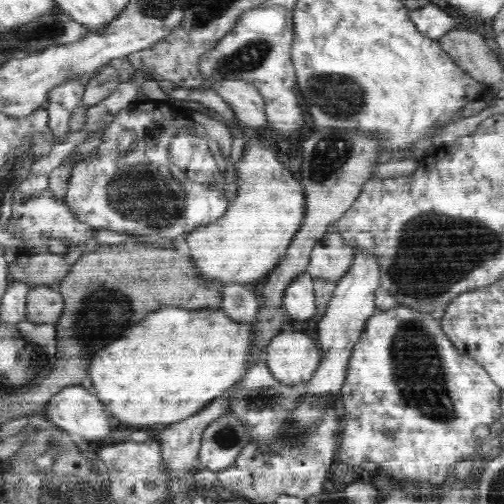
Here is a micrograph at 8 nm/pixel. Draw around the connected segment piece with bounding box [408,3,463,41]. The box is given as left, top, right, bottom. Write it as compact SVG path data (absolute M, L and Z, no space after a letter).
M433 3L419 9L408 10L408 17L427 39L436 41L442 39L442 36L452 28L463 28L462 18L451 16L442 7Z

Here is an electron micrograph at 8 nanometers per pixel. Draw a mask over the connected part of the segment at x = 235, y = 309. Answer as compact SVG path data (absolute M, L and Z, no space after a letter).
M232 283L225 286L222 294L221 310L238 323L250 323L252 324L256 320L257 313L261 307L256 297L256 293L248 288L246 284Z

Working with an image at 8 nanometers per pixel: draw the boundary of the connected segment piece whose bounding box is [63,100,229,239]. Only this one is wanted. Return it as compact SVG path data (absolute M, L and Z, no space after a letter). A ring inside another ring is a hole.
M150 100L132 102L126 110L120 110L112 124L105 128L102 134L102 146L98 146L94 153L73 166L68 191L63 197L66 205L72 209L78 220L94 228L134 233L138 238L150 236L150 238L175 239L180 234L189 233L198 226L222 218L229 204L223 186L199 185L190 181L182 169L172 163L168 155L170 140L183 133L192 133L210 142L207 132L201 129L198 123L193 122L191 118L181 118L170 104L154 103ZM130 129L136 131L138 146L120 156L112 156L117 138L122 131Z

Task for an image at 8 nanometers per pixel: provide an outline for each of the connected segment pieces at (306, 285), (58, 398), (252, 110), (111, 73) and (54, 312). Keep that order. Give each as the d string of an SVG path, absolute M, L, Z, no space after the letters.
M306 272L294 278L284 292L282 304L291 318L291 325L304 326L310 321L310 318L317 314L313 276Z
M82 385L66 386L60 392L51 396L50 404L44 409L44 414L49 422L56 427L73 434L82 436L85 440L96 440L96 438L104 438L112 431L110 422L108 422L108 412L105 404L98 396L89 392Z
M224 80L213 88L225 100L242 126L264 127L268 123L262 93L242 80Z
M107 64L102 70L86 81L81 103L90 108L104 102L122 84L117 71Z
M35 285L27 294L25 319L33 324L55 324L62 314L64 301L56 287Z

